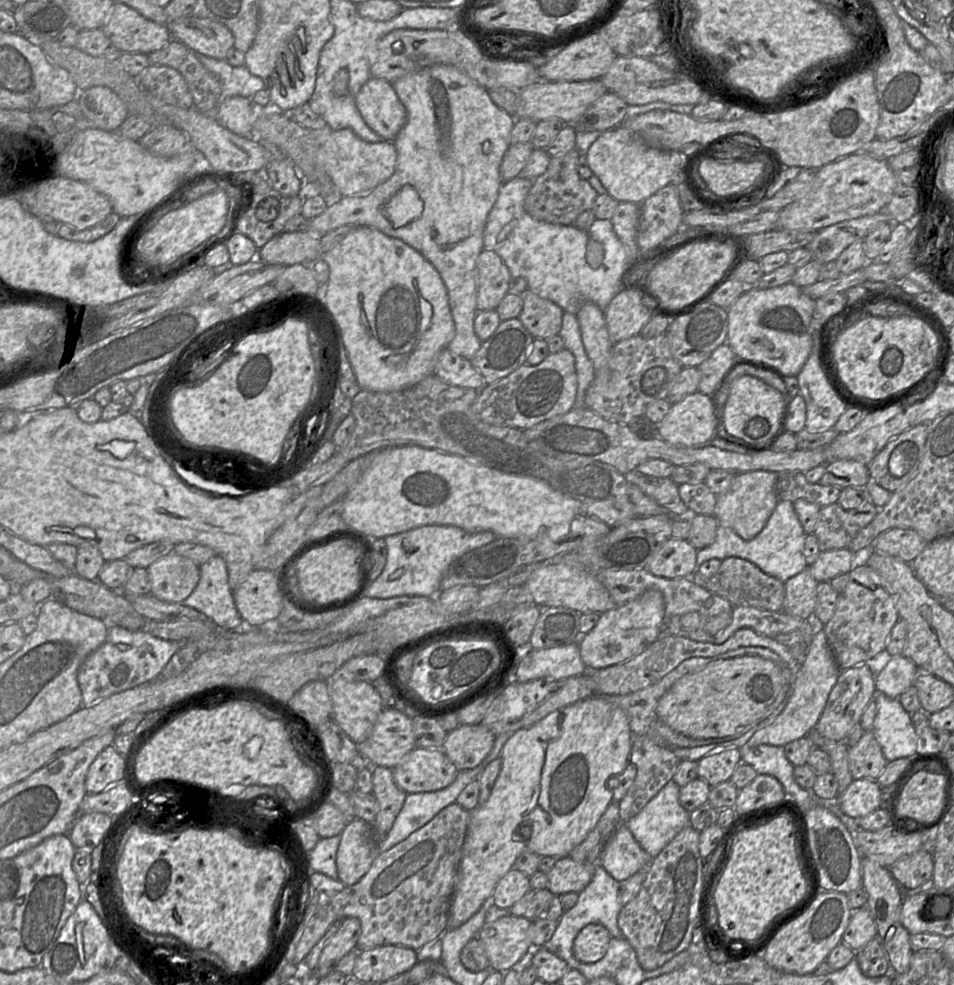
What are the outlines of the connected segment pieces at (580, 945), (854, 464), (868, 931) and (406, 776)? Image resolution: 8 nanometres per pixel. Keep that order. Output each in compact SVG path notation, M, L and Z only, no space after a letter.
M589 924L576 936L573 955L581 963L596 963L606 955L610 941L611 935L604 926Z
M837 460L826 464L820 484L846 487L865 488L870 479L867 465L855 460Z
M867 903L864 907L853 911L846 927L842 943L853 951L860 951L867 943L877 937L877 927Z
M418 747L392 771L395 783L407 794L444 789L455 781L459 772L442 749Z

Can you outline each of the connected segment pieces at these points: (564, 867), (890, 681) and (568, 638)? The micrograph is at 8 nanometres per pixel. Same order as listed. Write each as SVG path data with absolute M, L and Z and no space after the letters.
M570 856L558 858L547 874L548 890L554 896L582 892L593 878L594 865L578 863Z
M903 654L892 656L889 660L884 659L877 667L876 693L899 699L914 684L918 674L916 664Z
M566 607L542 609L529 640L532 649L551 649L574 643L581 623L579 612Z

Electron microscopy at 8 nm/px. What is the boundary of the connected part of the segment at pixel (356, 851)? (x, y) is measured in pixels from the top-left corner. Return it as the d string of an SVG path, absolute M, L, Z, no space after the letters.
M355 818L342 831L336 854L338 879L345 885L356 884L370 869L380 853L378 843L373 845L368 839L370 825Z

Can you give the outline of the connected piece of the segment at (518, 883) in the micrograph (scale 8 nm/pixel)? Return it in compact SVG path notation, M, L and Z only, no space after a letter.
M513 868L496 884L492 893L492 903L499 908L510 909L530 890L530 877Z

